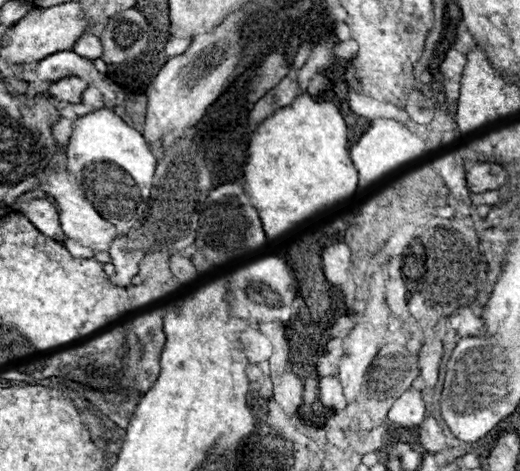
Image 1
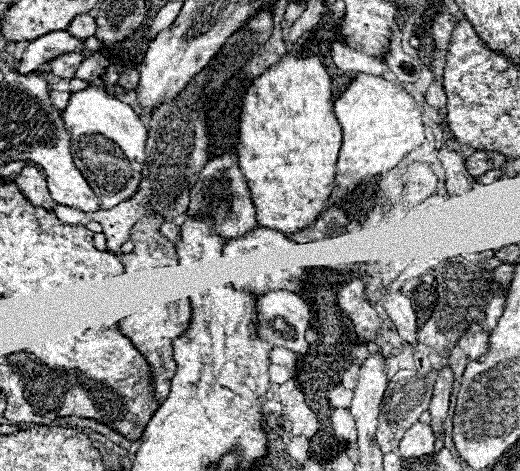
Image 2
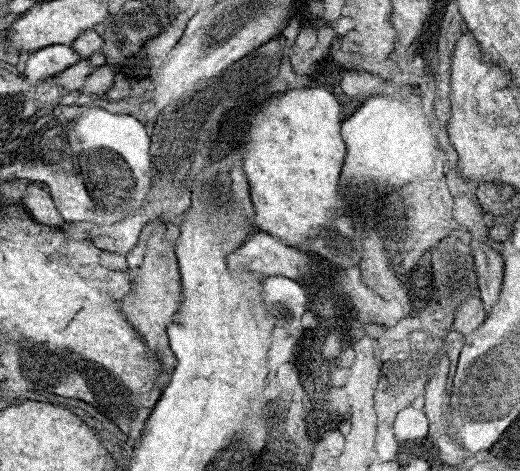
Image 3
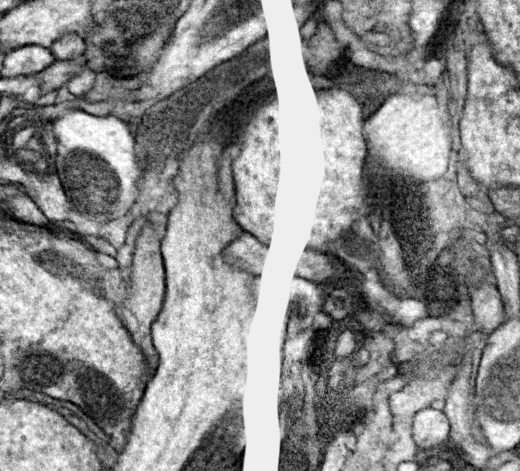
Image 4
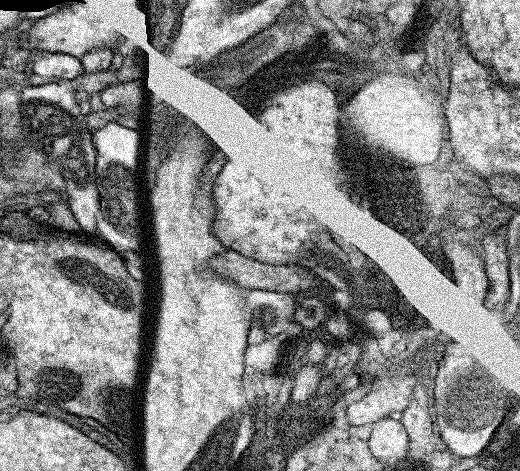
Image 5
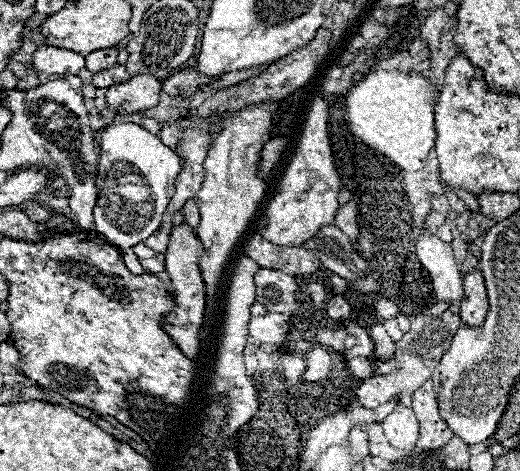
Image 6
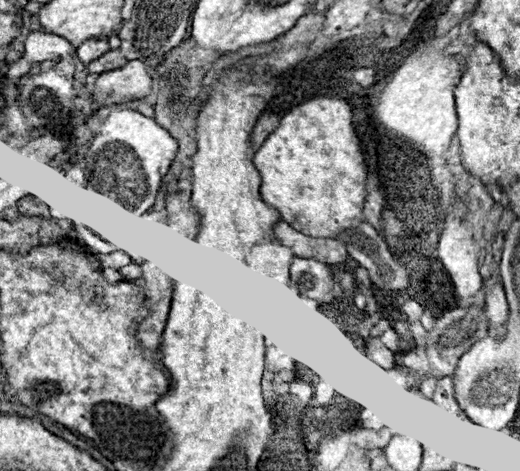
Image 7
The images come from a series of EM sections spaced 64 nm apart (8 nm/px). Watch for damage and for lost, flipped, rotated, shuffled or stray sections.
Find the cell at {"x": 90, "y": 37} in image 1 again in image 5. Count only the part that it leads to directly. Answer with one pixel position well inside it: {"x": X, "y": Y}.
{"x": 99, "y": 60}

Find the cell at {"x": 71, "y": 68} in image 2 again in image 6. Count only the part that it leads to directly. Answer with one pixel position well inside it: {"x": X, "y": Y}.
{"x": 117, "y": 75}

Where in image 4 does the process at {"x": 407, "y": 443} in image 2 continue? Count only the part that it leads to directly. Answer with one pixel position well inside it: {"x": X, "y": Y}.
{"x": 431, "y": 427}

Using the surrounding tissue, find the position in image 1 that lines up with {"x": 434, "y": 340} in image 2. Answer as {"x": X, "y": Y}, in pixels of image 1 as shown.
{"x": 425, "y": 314}

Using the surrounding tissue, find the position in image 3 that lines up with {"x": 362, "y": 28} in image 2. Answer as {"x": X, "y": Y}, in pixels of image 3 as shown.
{"x": 370, "y": 55}

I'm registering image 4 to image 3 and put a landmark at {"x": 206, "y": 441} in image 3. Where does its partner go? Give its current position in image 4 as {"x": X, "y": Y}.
{"x": 184, "y": 441}

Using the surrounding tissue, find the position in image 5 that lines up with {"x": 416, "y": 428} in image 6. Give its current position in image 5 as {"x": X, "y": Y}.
{"x": 407, "y": 442}

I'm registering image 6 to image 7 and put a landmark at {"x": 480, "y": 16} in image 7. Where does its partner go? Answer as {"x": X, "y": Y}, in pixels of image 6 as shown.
{"x": 461, "y": 32}

